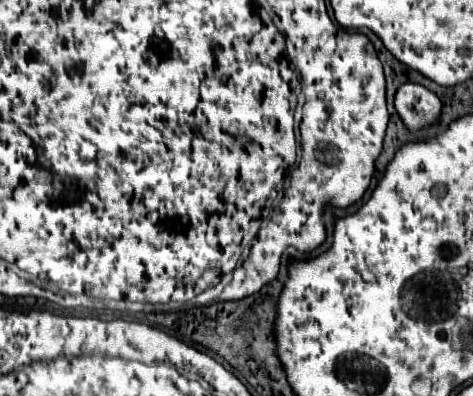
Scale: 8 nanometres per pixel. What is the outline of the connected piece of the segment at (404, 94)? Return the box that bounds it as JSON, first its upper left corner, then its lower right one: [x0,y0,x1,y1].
[395,83,441,131]

